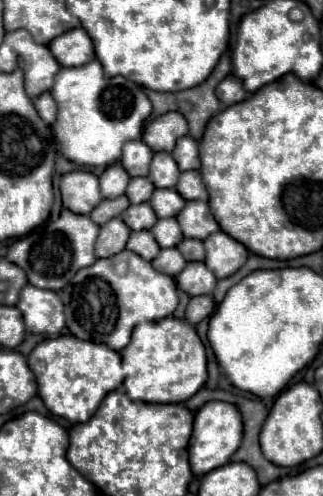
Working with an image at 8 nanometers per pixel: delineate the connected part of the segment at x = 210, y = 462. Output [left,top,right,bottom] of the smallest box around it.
[189,401,243,475]

